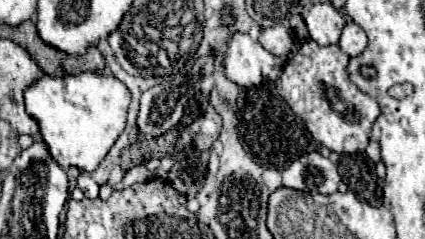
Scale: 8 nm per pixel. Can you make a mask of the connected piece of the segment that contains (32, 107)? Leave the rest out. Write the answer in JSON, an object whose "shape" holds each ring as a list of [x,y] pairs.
{"shape":[[[92,71],[62,77],[42,73],[24,91],[26,111],[38,121],[54,161],[64,169],[76,165],[82,171],[94,171],[124,131],[130,97],[128,87],[120,79],[104,73],[96,75]]]}

